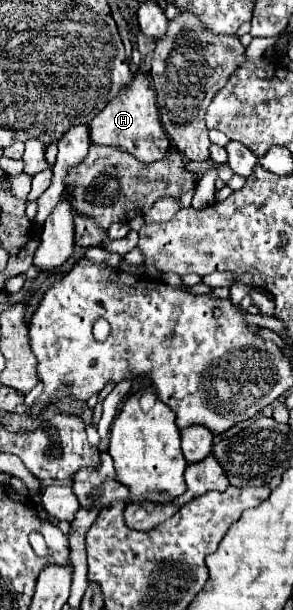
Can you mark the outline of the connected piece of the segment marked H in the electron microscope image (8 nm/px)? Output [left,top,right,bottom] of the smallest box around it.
[89,69,169,163]

